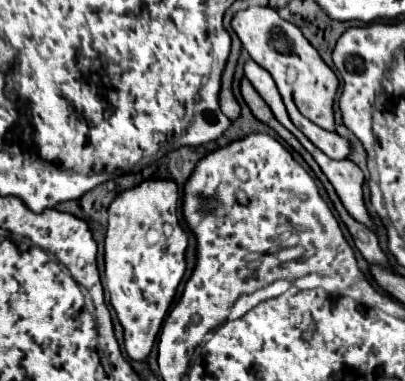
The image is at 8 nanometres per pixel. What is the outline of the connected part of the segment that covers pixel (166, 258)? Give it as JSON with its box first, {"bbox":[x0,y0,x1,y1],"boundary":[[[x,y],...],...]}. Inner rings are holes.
{"bbox":[106,180,188,360],"boundary":[[[150,180],[122,192],[108,214],[106,232],[106,284],[110,290],[110,304],[124,328],[124,346],[130,358],[146,360],[156,340],[162,320],[174,300],[176,288],[184,276],[184,252],[188,236],[178,220],[178,186],[172,180]],[[170,224],[172,234],[166,236],[162,225]],[[148,230],[158,230],[158,242],[148,242]]]}

